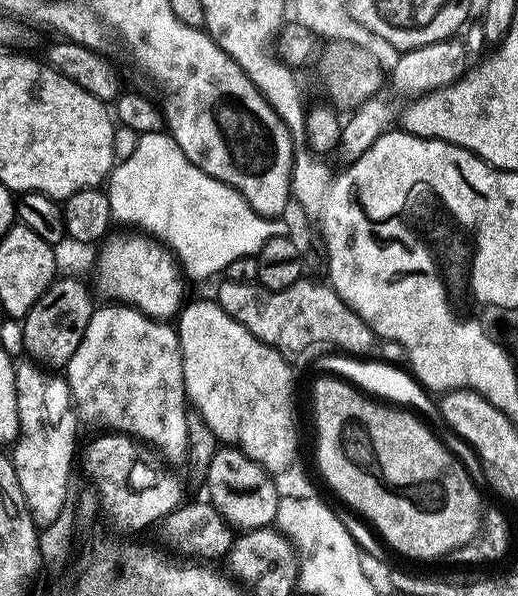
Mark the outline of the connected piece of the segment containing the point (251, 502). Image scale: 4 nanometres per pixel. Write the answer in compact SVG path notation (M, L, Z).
M229 445L218 449L212 457L204 486L208 501L216 508L231 528L243 532L269 528L274 523L280 490L274 484L275 476L265 471L238 448Z

